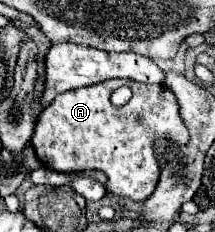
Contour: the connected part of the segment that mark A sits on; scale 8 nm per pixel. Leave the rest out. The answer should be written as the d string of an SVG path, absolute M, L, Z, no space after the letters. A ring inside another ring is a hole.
M106 80L58 94L56 100L40 112L32 144L46 168L56 172L102 170L108 176L106 190L110 194L142 202L154 192L160 178L160 164L152 148L156 138L166 138L176 144L188 144L190 140L174 94L164 84ZM124 84L132 88L134 96L126 106L114 108L110 94Z

